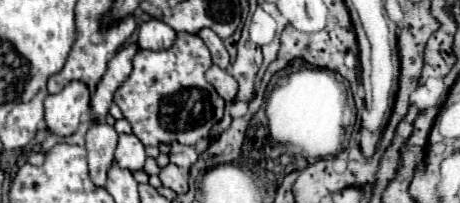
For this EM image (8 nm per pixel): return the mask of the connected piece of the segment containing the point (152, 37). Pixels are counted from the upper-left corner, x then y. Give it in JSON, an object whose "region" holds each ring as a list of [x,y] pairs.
{"region":[[[150,19],[140,25],[138,47],[160,51],[160,49],[170,47],[170,43],[174,43],[174,35],[176,35],[176,31],[172,27],[168,27],[166,23],[162,23],[158,19]]]}

